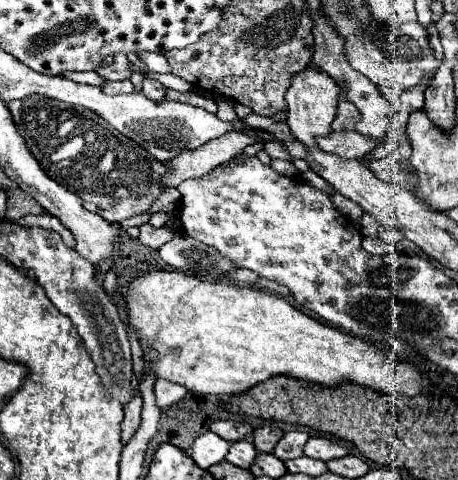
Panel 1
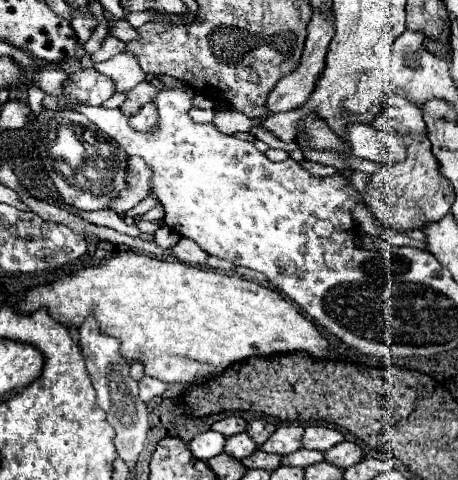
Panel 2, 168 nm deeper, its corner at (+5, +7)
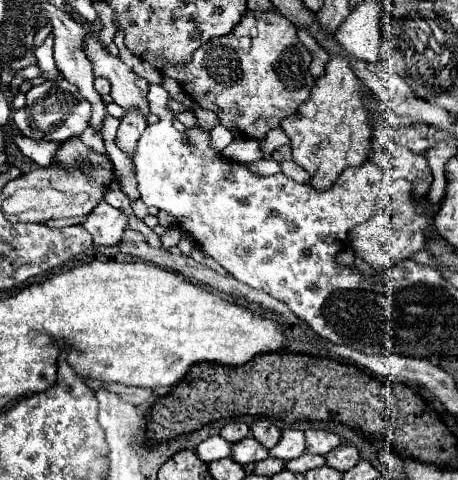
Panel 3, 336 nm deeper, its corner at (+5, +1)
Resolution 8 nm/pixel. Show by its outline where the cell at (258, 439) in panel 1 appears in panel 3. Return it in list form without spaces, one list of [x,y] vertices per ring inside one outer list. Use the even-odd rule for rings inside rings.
[[[254,420],[250,430],[252,430],[252,436],[256,436],[256,440],[268,450],[278,444],[280,434],[282,434],[282,430],[276,424],[272,424],[270,420]]]

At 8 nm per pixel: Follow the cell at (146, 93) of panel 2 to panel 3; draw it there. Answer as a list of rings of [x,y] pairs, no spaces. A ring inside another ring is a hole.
[[[126,110],[124,116],[120,118],[120,128],[116,134],[116,146],[126,152],[128,156],[134,154],[136,142],[140,138],[140,134],[146,128],[146,120],[138,110]]]

